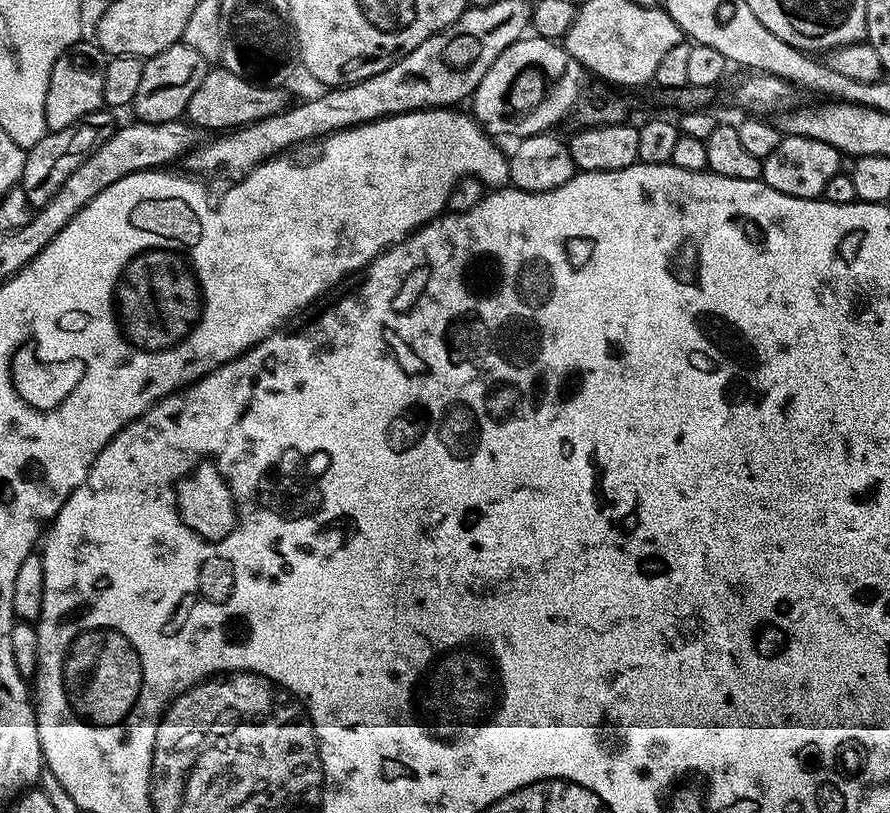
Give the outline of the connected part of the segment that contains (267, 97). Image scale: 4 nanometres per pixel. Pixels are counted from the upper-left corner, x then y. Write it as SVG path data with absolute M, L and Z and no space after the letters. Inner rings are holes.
M216 67L206 74L206 78L202 78L198 90L194 90L188 103L186 116L195 127L201 130L207 130L207 128L235 130L258 122L262 118L270 118L289 107L290 99L288 100L283 87L267 88L251 84L246 82L246 78L238 78L238 74L234 74L229 68Z

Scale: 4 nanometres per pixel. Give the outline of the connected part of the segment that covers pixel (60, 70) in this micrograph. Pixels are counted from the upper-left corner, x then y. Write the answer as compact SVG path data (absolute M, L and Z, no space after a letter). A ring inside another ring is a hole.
M81 42L70 46L54 62L50 70L50 86L46 90L46 126L49 132L66 130L92 112L105 107L102 98L102 78L106 53L95 42Z

